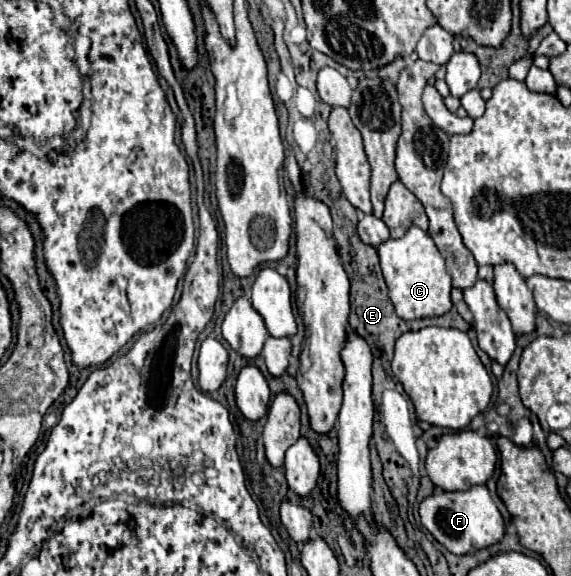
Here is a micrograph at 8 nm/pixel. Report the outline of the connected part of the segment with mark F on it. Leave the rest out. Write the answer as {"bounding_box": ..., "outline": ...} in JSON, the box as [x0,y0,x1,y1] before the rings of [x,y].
{"bounding_box":[419,484,505,554],"outline":[[[483,484],[471,486],[465,492],[433,492],[419,504],[419,518],[433,538],[453,554],[467,554],[473,548],[487,548],[505,534],[503,516],[499,514],[487,486]]]}

